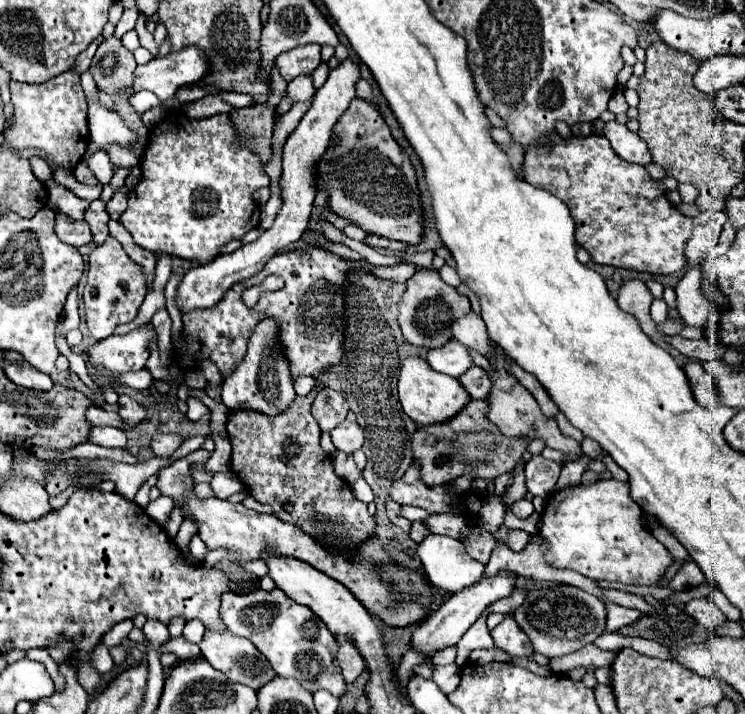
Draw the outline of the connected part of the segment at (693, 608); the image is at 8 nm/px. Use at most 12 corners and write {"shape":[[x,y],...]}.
{"shape":[[692,599],[686,613],[716,631],[728,619],[710,599]]}

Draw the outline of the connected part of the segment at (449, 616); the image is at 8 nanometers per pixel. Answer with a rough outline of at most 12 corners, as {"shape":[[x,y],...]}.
{"shape":[[516,575],[482,579],[454,593],[420,623],[414,651],[452,647],[494,601],[508,597]]}

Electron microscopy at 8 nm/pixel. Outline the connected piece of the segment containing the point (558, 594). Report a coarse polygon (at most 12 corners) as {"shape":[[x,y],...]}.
{"shape":[[572,585],[534,589],[514,611],[554,659],[606,629],[606,605]]}

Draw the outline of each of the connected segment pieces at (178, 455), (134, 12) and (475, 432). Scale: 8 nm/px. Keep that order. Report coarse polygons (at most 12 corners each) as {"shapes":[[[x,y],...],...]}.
{"shapes":[[[190,437],[170,455],[172,461],[200,449],[204,437]],[[124,9],[116,25],[116,37],[134,29],[138,9]],[[486,399],[412,439],[428,487],[514,469],[528,439],[488,423]]]}

